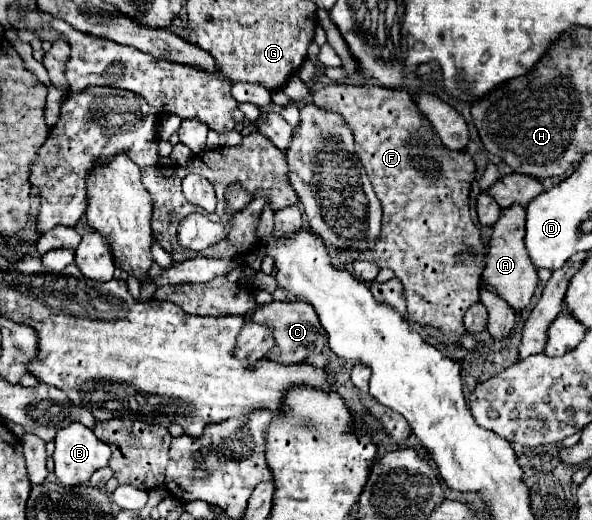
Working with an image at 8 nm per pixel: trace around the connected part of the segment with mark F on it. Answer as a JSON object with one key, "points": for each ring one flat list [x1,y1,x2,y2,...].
{"points":[[329,84,313,94,313,102,331,112,341,114,347,120,355,136,355,148,361,164,365,166,369,180,383,206,383,228,373,250,359,254,355,260,369,260,379,268,395,270,395,276,403,284,403,296,407,300,407,314,413,324,439,328,443,334,437,340,451,346,451,358,461,360,467,350,455,348,457,338,465,332,463,316,479,300,483,262,459,262,457,254,463,248,481,248,481,232,473,224,469,214,469,190,475,178,473,158,465,150,449,150,439,136,431,130,427,118,419,112,413,100,407,100,407,90,385,86,355,86,355,84]]}

